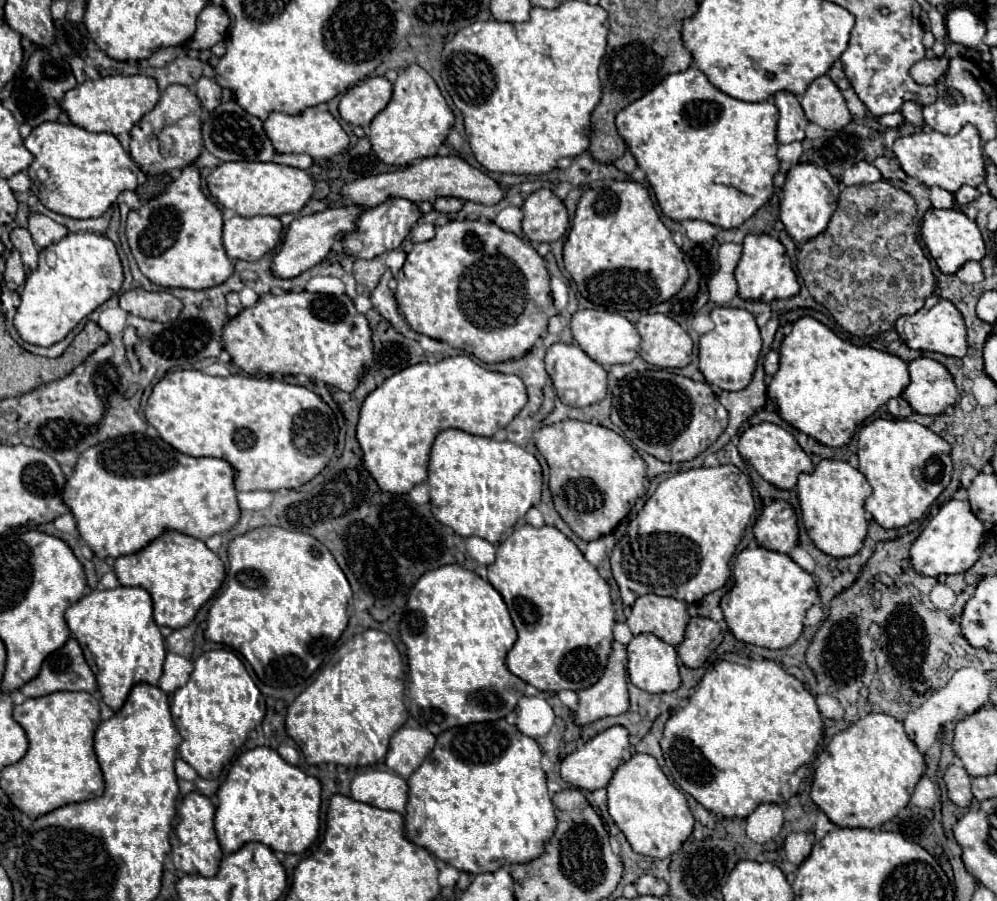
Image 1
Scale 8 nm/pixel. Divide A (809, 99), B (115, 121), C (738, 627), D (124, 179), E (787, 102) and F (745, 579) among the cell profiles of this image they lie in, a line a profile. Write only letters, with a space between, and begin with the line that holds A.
A
B
C F
D
E

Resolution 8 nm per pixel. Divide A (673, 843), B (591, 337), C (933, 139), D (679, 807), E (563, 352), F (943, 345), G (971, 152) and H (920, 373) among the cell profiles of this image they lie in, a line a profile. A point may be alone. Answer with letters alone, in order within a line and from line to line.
A D
B
C G
E
F
H

